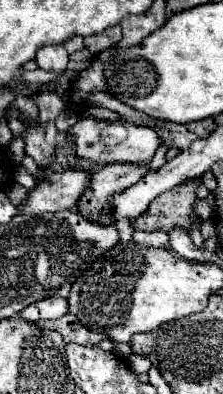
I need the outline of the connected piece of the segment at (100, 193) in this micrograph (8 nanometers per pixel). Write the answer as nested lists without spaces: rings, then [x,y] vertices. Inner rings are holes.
[[[106,164],[94,172],[88,190],[78,202],[80,214],[98,224],[112,224],[112,218],[98,218],[98,212],[110,210],[110,196],[136,184],[146,176],[150,164]]]

